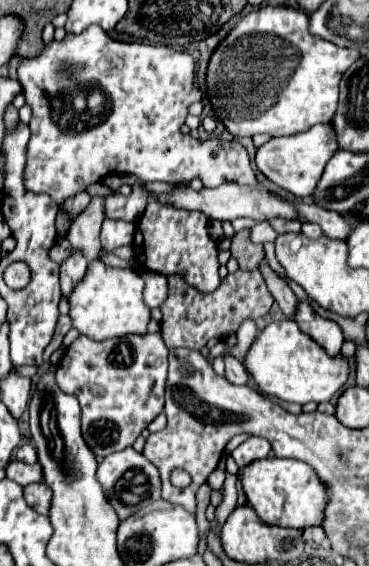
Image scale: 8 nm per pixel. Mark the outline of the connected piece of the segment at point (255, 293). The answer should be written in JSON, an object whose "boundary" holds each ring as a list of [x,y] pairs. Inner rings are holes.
{"boundary":[[[237,269],[229,273],[217,291],[203,295],[197,289],[183,283],[179,275],[169,277],[169,299],[161,305],[163,321],[161,321],[161,337],[169,349],[185,347],[193,351],[201,351],[211,337],[227,337],[231,331],[237,331],[245,319],[263,317],[273,305],[273,297],[261,279],[259,269],[243,271]]]}

